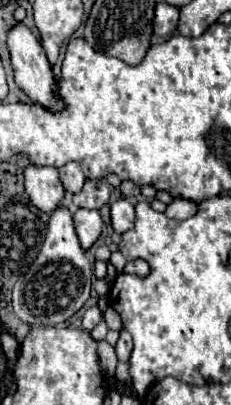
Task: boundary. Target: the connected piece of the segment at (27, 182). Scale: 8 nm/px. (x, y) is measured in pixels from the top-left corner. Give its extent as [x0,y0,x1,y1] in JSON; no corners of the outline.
[24,165,64,213]

